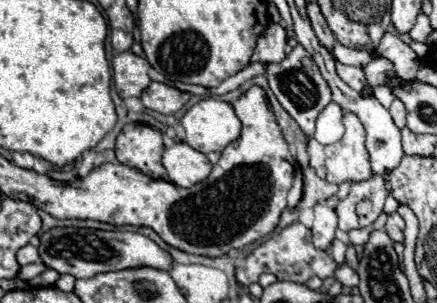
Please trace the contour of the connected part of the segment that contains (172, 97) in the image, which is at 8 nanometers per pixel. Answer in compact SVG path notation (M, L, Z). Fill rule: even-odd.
M150 83L150 87L144 91L140 99L146 109L152 109L164 115L174 115L188 103L190 95L168 83Z

